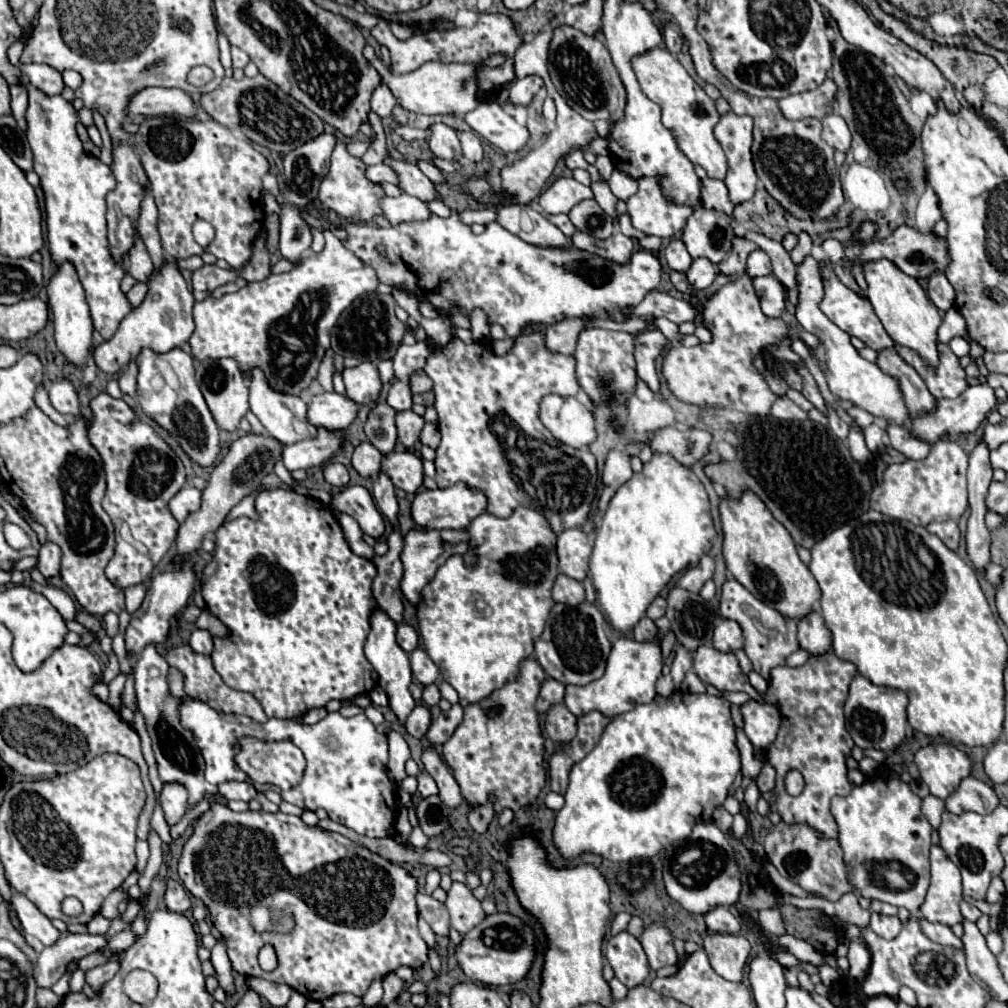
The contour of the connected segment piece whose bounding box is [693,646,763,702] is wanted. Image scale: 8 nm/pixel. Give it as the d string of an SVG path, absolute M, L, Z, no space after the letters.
M701 646L693 658L693 670L703 684L711 684L723 692L747 692L751 698L761 700L759 692L747 680L747 674L741 672L735 654L723 654L713 646Z

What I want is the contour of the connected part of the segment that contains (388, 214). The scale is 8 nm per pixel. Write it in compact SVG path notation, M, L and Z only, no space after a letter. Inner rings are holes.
M399 194L397 198L383 196L379 200L379 206L381 206L383 216L391 224L409 222L409 220L423 220L423 218L427 218L427 214L431 214L423 200L419 200L415 196L409 196L409 194Z

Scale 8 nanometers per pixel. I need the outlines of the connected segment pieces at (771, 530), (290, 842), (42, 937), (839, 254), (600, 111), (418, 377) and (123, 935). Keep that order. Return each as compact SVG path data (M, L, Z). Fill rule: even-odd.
M747 490L741 500L723 498L721 506L721 522L723 522L723 556L727 570L761 602L781 612L785 618L801 620L811 614L821 600L821 590L811 576L809 568L799 560L797 546L783 530L783 524L775 522L773 514Z
M217 802L199 818L193 836L185 842L179 860L179 878L209 908L213 926L223 936L231 964L239 974L287 984L307 1000L321 1002L339 992L363 996L373 980L383 980L399 966L419 970L427 964L429 946L417 930L417 880L379 854L341 834L307 826L297 816L283 812L269 814L263 810L231 812ZM257 904L269 906L277 914L291 914L295 918L295 930L291 934L257 934L249 924L249 910ZM263 944L273 944L277 950L279 966L273 972L261 970L257 962L257 952Z
M13 894L11 906L13 906L13 910L17 912L17 916L21 920L25 936L37 938L43 946L51 946L59 940L61 932L51 924L51 920L45 914L41 914L37 910L37 906L33 902L23 898L21 894Z
M827 238L823 242L823 250L829 254L829 262L839 262L839 258L843 258L843 254L845 254L845 248L833 238Z
M557 26L551 40L549 76L565 102L587 120L609 120L611 124L623 118L625 86L611 64L609 50L599 38L591 38L577 28Z
M423 370L411 374L409 384L411 384L411 392L413 394L423 394L423 392L431 390L431 380L427 378L427 374L423 374Z
M123 930L123 932L115 934L113 938L109 938L109 948L111 950L127 950L135 940L137 940L137 936L131 930Z

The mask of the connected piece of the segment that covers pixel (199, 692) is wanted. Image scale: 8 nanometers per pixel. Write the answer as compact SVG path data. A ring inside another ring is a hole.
M175 646L171 648L167 654L165 654L165 660L169 666L177 668L183 676L185 676L185 686L183 686L183 692L185 696L189 698L195 698L195 700L201 700L205 704L209 704L213 710L219 710L219 712L227 712L227 714L243 714L243 716L249 716L257 722L265 722L267 716L263 712L263 706L247 692L239 692L239 690L233 690L229 688L221 678L219 674L215 672L215 668L211 666L211 658L209 656L203 656L203 654L195 654L189 646Z

